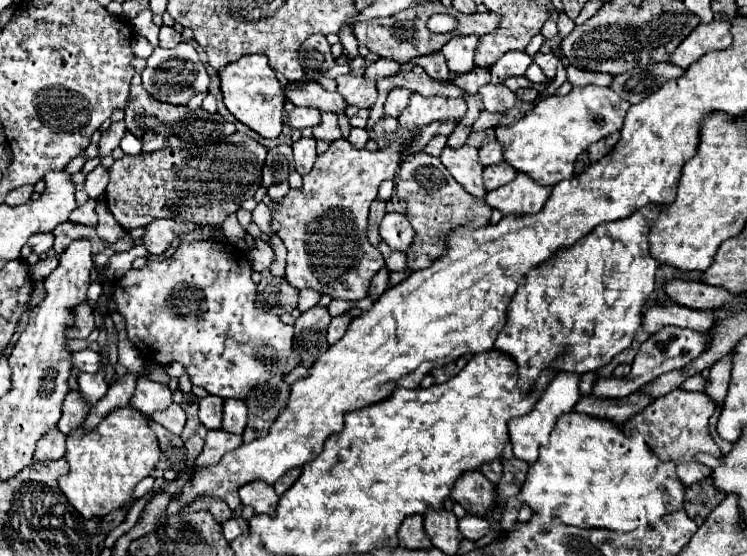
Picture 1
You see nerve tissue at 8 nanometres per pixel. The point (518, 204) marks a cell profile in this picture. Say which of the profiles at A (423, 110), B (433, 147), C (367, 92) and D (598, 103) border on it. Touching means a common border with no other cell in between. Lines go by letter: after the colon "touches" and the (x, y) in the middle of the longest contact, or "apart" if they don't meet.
A: apart
B: apart
C: apart
D: touches (533, 181)

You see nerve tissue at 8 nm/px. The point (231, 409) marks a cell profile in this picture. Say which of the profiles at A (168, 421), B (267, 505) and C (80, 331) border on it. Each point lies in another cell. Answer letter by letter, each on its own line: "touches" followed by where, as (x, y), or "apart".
A: apart
B: apart
C: apart

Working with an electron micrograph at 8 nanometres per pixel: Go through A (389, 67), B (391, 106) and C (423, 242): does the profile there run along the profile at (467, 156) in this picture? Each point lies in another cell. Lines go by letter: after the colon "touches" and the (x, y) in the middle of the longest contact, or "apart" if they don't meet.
A: apart
B: apart
C: touches (457, 181)

